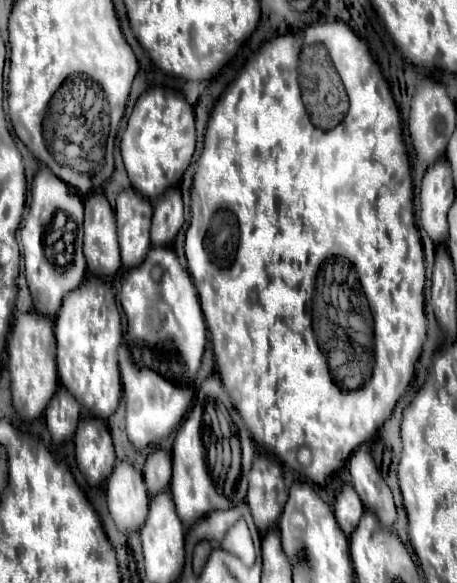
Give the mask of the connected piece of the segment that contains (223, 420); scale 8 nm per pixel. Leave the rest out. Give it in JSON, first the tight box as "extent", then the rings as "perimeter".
{"extent":[171,376,255,528],"perimeter":[[[217,376],[209,378],[203,384],[201,394],[197,396],[187,420],[181,424],[171,450],[171,496],[185,528],[191,528],[199,518],[207,516],[211,510],[229,508],[243,502],[253,454],[255,444],[237,410],[225,396],[221,380]]]}

